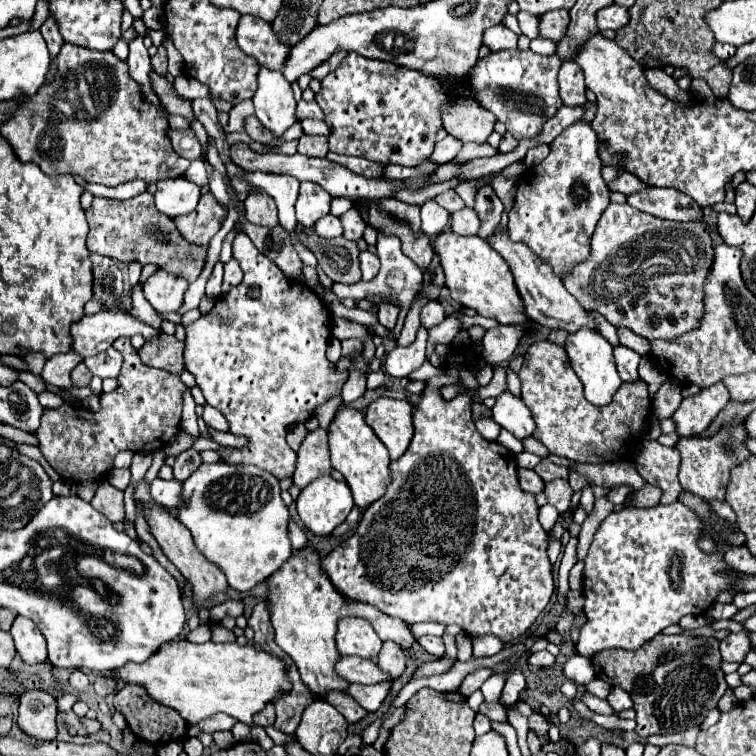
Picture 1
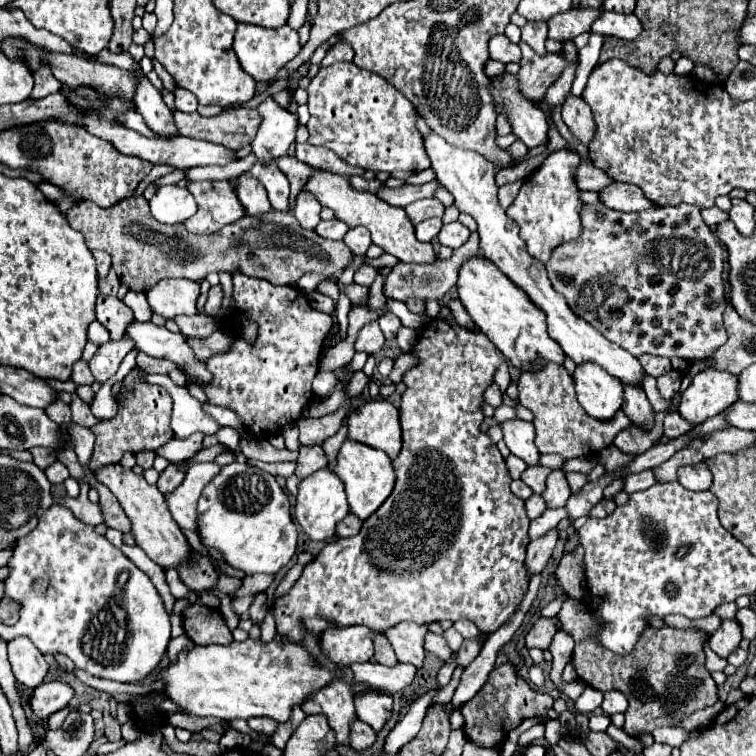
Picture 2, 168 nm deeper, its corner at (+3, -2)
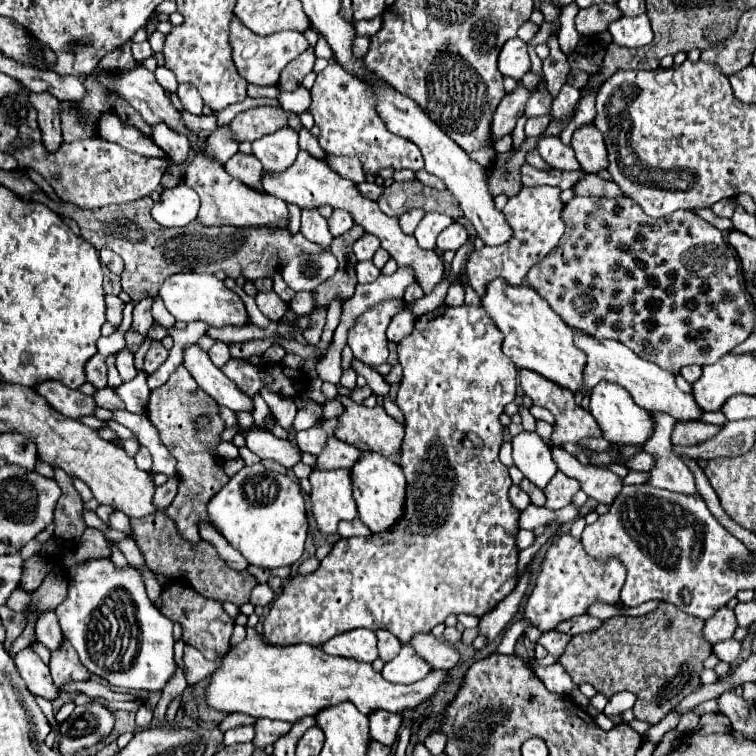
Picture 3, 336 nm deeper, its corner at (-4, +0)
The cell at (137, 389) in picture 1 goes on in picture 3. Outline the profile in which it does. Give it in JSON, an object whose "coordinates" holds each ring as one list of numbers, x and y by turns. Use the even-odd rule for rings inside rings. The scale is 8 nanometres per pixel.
{"coordinates":[[185,366,177,368,177,372,171,374,171,378,161,386,151,390,149,404,147,404,147,416,151,424,159,430,161,442,167,446,171,456,177,460,177,472,179,472,179,492,171,506,165,510,167,516,177,524,177,530,181,532,183,540,189,540,191,544,199,544,199,520,207,518,207,502,209,498,219,492,227,482,229,476,223,472,221,460,213,456,215,446,219,444,219,434,223,432,223,420,217,414,217,402,205,394,193,376,187,372],[199,414,205,414,211,418,211,426,207,430,195,428,195,418]]}

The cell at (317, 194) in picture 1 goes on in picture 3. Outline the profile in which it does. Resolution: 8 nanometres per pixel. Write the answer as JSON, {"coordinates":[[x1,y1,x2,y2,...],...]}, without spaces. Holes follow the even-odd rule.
{"coordinates":[[317,208,313,210,303,210,303,216,301,216,301,232,305,234,307,240,313,240,321,246,329,246,333,236,329,234,327,230,327,220,319,214]]}

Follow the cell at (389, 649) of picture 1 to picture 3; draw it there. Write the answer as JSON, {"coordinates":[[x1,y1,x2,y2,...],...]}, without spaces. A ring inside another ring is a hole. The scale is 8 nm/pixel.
{"coordinates":[[377,630,377,640,379,640,379,658,383,662,391,662,403,646,397,640,397,636,393,636,389,630]]}

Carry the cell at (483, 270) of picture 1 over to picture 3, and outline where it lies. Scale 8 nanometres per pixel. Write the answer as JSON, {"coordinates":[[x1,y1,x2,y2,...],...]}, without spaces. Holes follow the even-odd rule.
{"coordinates":[[493,280,487,284,485,296,481,298,483,310,495,322,503,334,503,352,515,362,517,368,533,370,571,392,579,392,583,384,585,356,573,344,573,328,569,328,555,312,549,308,533,288,521,284,511,286,505,280]]}

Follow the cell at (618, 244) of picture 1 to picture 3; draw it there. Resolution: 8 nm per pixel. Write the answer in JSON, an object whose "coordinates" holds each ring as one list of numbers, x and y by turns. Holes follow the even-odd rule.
{"coordinates":[[575,196,573,200,569,200,565,204,563,210,563,220,567,224,563,238,559,240,559,244,553,248,553,252,549,252,549,256,545,256,545,260,541,260,541,264,535,264,529,274,527,274,527,284,533,286,547,302,549,306,573,328,583,330,595,338,613,338,623,342,627,348,631,348,639,358,643,360,651,360,657,366,661,366,667,372,677,374,681,366,689,366,689,364,697,364,697,366,707,366,717,362,721,356,729,354,737,344,741,344,751,332,753,332,753,324,755,324,755,311,747,299,746,291,739,280,739,264,737,258,733,254,733,248,729,248,729,244,725,244,721,230,717,230,715,226,711,226,709,222,705,222,703,218,699,218,695,212,691,210,677,210,669,216,661,216,661,218,649,218,649,214,645,214,645,210,625,198,581,198]]}

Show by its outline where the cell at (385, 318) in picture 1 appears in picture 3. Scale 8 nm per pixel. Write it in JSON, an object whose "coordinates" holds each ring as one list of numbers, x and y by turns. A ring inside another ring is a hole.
{"coordinates":[[407,310,399,312,397,316,393,316,393,320,389,322,389,328,387,328,387,338,391,342,401,342,405,336,411,334,413,330,413,324,415,324,415,316]]}

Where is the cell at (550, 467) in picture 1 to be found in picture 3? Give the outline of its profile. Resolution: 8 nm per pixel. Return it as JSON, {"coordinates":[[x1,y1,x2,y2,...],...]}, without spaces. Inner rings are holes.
{"coordinates":[[521,480,521,484,519,484,529,496,531,496,531,502,533,504,537,504,537,506,543,506,545,504,545,492,541,490,541,488,533,488,533,484,529,484,529,480]]}

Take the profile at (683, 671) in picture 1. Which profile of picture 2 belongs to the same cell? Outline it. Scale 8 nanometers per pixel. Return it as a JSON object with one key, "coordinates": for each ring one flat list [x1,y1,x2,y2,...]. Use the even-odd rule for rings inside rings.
{"coordinates":[[566,600,558,612,558,620,576,642,570,662,574,664,578,678,600,692,620,690,628,698,630,706,624,724,626,734,634,736,640,732,652,732,660,726,672,726,684,716,718,702,716,684,704,668,704,630,648,626,640,634,634,650,620,656,600,646,596,637,601,621,596,621,580,602]]}

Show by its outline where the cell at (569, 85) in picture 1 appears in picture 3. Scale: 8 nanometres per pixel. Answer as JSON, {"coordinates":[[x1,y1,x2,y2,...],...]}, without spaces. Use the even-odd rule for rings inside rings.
{"coordinates":[[591,122,581,124,573,132,571,148,575,150,575,156,581,164,581,168,585,168,585,172,595,174,597,170,607,166,607,150,605,150,603,136]]}

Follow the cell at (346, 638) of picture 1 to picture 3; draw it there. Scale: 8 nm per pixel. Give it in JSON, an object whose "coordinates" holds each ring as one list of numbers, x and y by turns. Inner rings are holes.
{"coordinates":[[349,630,323,644,323,650,331,656,355,658,359,662,373,662,377,654,377,638,373,630]]}

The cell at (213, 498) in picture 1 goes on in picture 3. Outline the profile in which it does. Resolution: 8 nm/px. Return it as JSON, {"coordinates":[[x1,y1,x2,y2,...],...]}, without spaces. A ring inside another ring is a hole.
{"coordinates":[[263,464,241,468,227,484,209,500,207,514,211,524,227,538,227,542,239,550,245,560,261,568,293,566,305,546,307,516,301,486,289,476,267,470]]}

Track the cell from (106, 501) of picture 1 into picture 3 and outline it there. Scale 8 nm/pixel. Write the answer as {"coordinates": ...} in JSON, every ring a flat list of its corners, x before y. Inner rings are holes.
{"coordinates":[[165,512,145,516,145,518,131,518,131,538,137,542,141,554,145,556,149,570,159,572,163,576,173,576,175,580,183,580,183,582,187,580,191,588,195,588,197,592,201,592,205,598,211,598,211,600,219,600,219,602,229,600,237,606,243,606,245,602,249,602,249,594,253,586,257,584,257,580,247,570,237,572,229,568,217,556,211,544,201,540,197,546,193,546,187,540,183,540,175,524,169,520]]}

